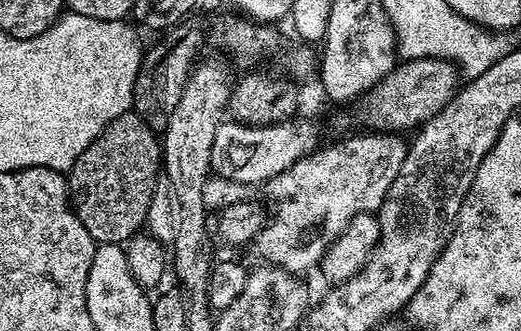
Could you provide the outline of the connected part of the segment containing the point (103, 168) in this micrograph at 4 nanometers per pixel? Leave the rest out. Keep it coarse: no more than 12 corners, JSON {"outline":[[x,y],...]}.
{"outline":[[136,112],[71,167],[71,206],[96,240],[146,225],[160,137]]}

